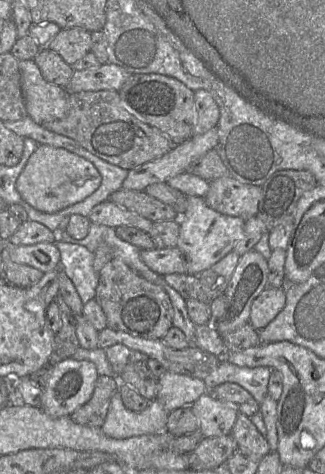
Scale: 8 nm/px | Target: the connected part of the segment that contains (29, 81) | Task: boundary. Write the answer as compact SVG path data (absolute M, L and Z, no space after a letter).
M34 60L19 61L19 69L28 116L39 125L63 119L68 111L66 88L47 82Z

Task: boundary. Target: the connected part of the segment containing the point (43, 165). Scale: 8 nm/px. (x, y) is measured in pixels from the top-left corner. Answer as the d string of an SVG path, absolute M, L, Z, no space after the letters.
M39 145L16 181L21 198L40 212L56 213L83 201L101 185L102 176L93 163L64 148Z

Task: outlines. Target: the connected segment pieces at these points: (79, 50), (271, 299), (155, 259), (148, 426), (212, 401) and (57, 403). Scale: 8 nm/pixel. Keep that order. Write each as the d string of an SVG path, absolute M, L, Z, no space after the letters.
M83 28L61 29L47 47L72 66L91 51L91 33Z
M267 287L253 301L249 323L258 331L263 329L283 310L285 304L285 289Z
M178 247L141 250L141 259L151 270L162 276L187 273L185 256Z
M116 391L108 408L106 419L101 427L103 433L111 438L125 439L146 434L158 434L166 431L168 412L159 400L150 401L148 407L141 412L128 410L122 401L121 395Z
M210 392L200 396L191 409L204 437L229 435L240 413L234 406L214 398Z
M88 360L59 362L51 368L41 409L52 417L70 416L91 399L97 378L96 366Z

